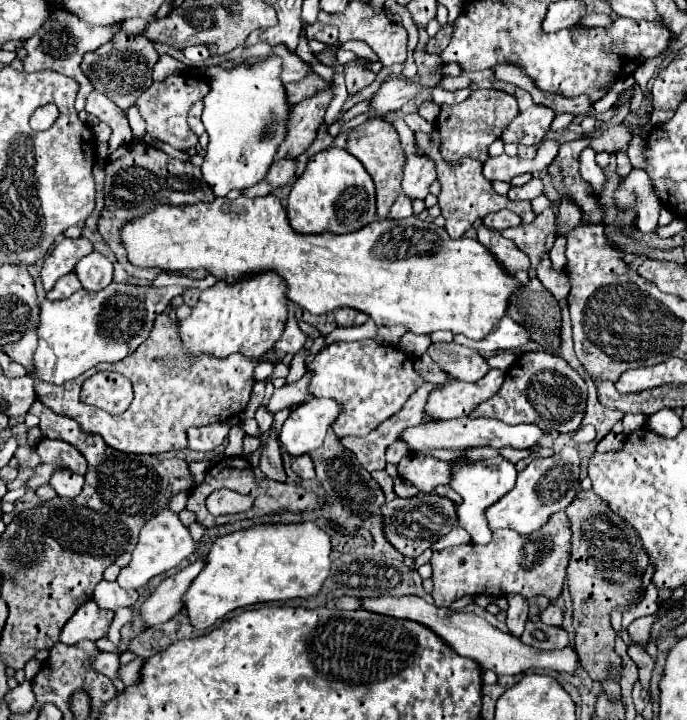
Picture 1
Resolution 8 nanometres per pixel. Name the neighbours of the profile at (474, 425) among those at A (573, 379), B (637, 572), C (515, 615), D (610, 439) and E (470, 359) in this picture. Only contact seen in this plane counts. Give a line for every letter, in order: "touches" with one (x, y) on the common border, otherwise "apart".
A: touches (509, 423)
B: apart
C: apart
D: apart
E: apart

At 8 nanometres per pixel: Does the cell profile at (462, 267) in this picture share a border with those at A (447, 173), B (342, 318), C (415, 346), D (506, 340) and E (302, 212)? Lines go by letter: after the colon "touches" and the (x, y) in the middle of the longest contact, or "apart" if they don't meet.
A: touches (450, 235)
B: touches (354, 308)
C: touches (416, 333)
D: touches (485, 336)
E: touches (324, 231)

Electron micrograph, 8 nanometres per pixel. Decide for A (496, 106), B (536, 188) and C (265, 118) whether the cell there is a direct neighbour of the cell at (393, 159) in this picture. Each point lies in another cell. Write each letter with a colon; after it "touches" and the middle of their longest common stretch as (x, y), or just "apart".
A: apart
B: apart
C: apart

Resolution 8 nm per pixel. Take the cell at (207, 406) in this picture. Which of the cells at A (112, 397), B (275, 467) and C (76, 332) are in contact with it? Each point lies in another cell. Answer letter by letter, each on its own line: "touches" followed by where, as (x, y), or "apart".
A: touches (107, 410)
B: apart
C: touches (102, 362)

